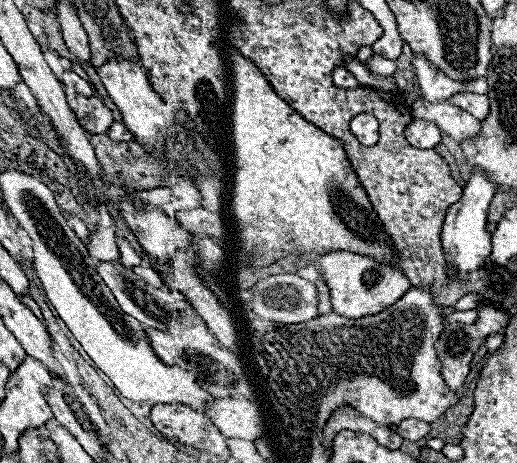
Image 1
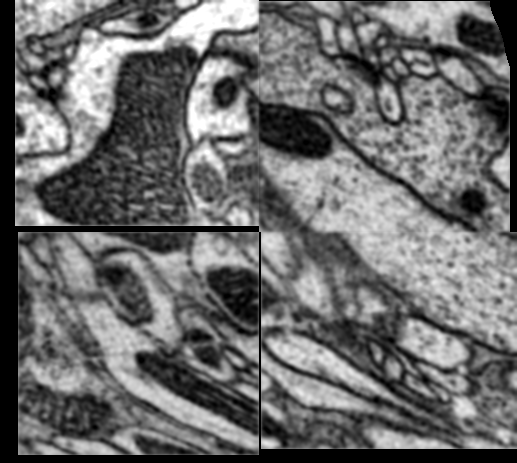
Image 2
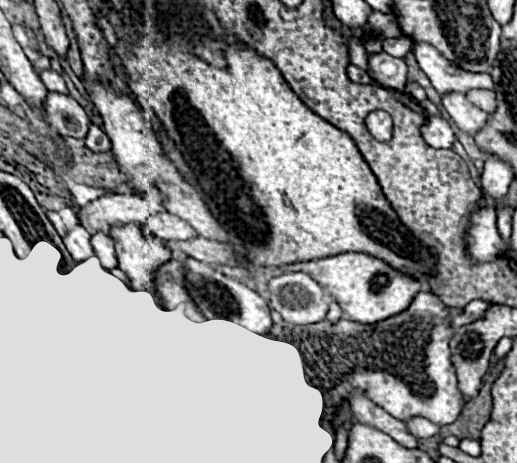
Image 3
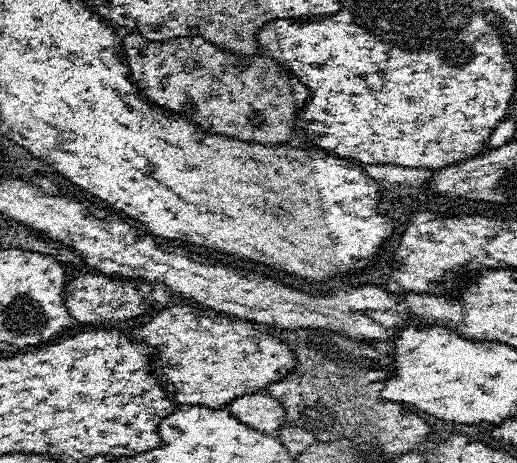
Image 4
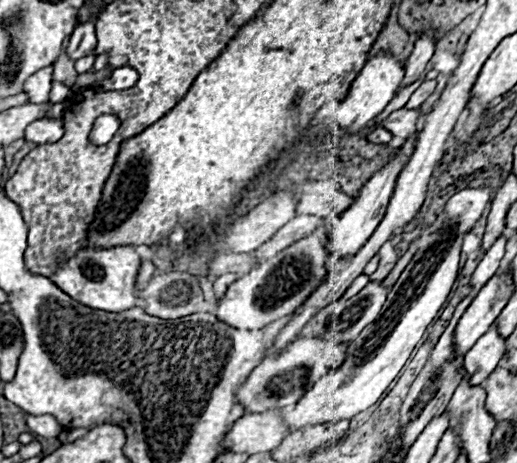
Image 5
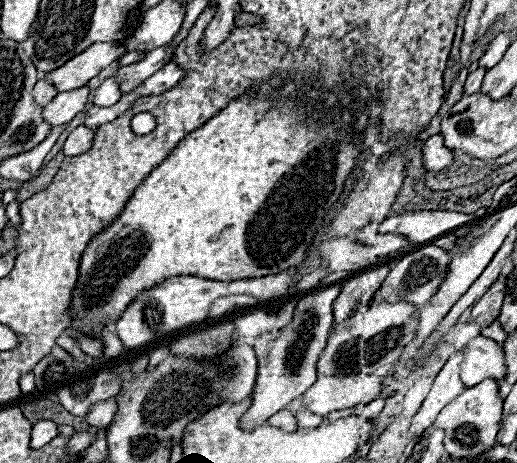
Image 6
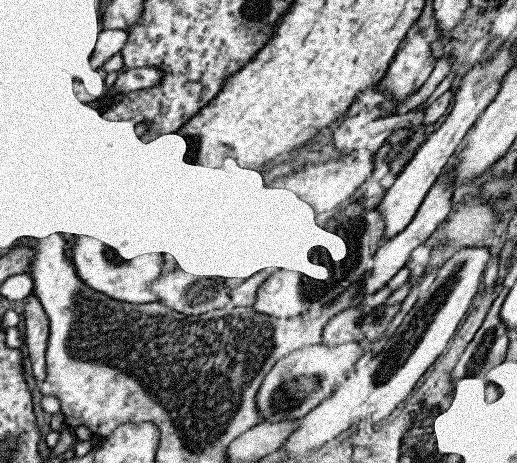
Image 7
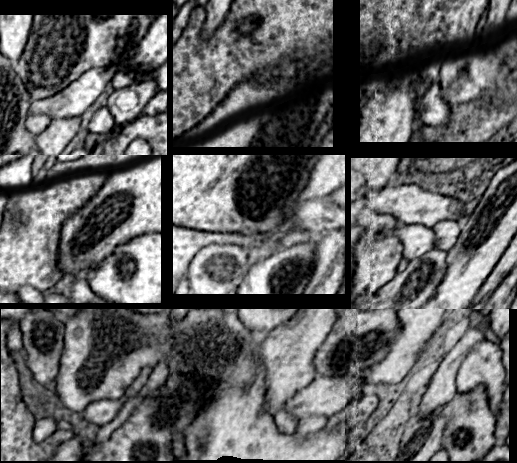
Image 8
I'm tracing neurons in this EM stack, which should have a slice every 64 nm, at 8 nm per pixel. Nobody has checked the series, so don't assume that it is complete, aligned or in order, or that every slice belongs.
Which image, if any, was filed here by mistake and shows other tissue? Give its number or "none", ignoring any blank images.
4

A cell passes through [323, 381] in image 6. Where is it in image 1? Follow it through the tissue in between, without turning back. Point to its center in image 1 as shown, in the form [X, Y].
[246, 420]

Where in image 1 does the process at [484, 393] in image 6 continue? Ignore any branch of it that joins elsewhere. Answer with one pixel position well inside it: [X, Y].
[35, 452]

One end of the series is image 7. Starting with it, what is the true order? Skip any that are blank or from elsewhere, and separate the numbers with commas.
7, 2, 5, 1, 3, 8, 6

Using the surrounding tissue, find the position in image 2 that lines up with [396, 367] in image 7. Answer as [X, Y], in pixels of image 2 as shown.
[159, 377]

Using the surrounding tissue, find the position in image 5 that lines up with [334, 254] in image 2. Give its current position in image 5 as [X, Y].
[271, 165]

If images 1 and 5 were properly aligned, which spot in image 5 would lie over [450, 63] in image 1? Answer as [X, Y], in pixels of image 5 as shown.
[24, 62]

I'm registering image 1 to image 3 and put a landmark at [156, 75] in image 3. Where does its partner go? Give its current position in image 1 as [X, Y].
[178, 71]

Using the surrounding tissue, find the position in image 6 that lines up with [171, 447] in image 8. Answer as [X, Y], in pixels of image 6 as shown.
[165, 441]

